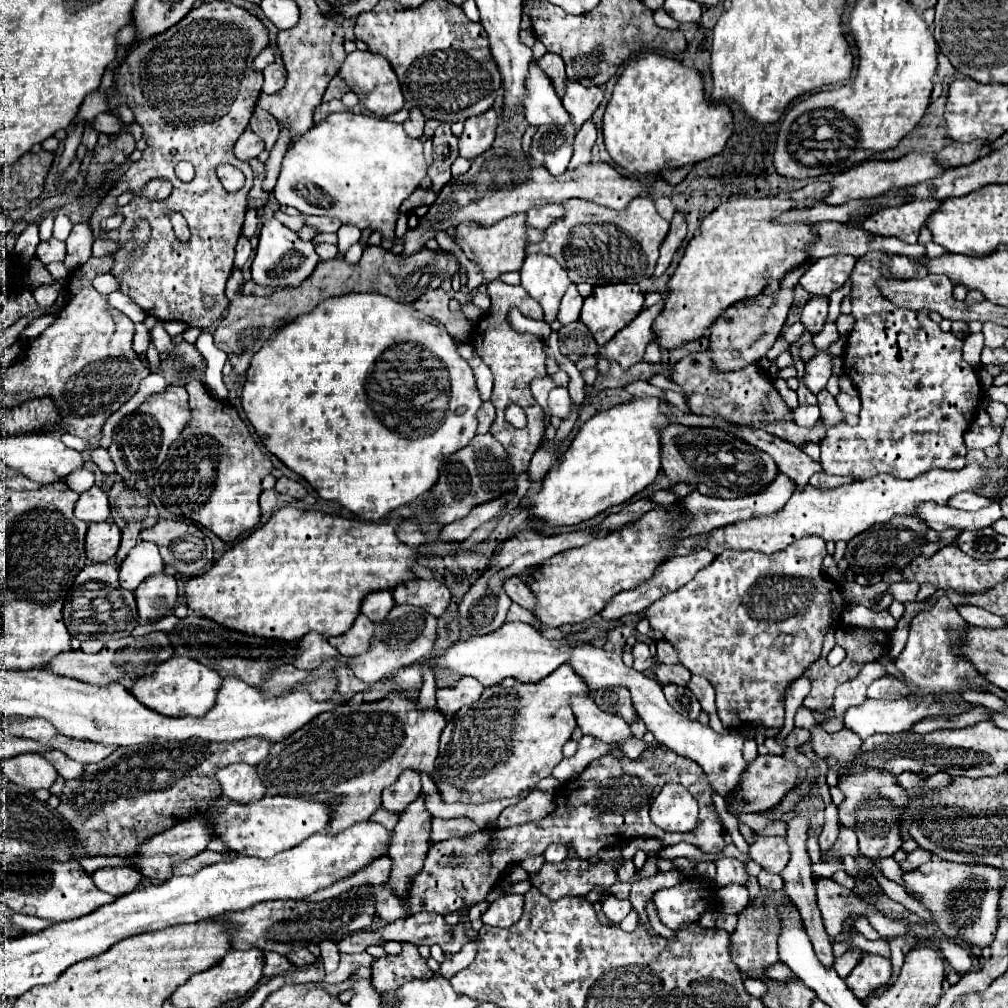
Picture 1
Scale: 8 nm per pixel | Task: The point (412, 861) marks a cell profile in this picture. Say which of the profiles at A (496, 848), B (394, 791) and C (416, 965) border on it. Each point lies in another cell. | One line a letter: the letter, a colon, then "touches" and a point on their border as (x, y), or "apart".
A: touches (411, 877)
B: touches (410, 803)
C: apart

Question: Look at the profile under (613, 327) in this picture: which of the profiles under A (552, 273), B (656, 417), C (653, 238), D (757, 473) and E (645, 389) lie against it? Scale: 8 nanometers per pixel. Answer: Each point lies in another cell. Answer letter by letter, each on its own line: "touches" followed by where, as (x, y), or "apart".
A: apart
B: apart
C: touches (615, 283)
D: apart
E: apart

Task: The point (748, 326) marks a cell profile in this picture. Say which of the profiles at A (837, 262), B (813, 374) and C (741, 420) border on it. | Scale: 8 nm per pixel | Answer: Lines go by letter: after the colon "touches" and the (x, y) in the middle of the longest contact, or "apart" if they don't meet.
A: touches (803, 273)
B: apart
C: touches (723, 369)

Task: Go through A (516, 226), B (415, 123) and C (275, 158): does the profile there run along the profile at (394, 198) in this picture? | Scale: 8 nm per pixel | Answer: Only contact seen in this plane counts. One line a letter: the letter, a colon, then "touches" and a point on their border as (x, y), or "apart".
A: apart
B: touches (407, 133)
C: touches (280, 170)

